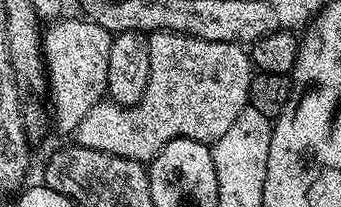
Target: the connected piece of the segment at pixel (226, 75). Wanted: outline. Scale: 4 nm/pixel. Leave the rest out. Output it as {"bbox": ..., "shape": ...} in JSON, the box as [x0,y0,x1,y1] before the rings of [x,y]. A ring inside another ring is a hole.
{"bbox":[73,32,253,162],"shape":[[[153,32],[147,41],[149,86],[141,102],[132,108],[96,103],[73,133],[78,147],[150,162],[170,140],[219,140],[248,107],[253,65],[246,47],[205,42],[176,32]]]}

